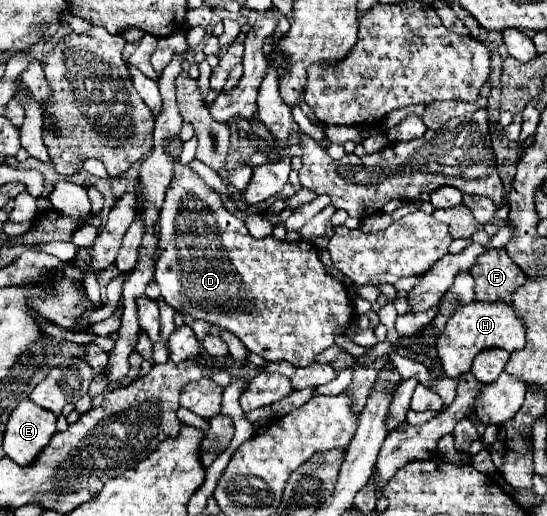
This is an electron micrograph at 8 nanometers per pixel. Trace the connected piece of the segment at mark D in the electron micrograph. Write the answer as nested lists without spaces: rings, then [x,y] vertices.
[[[182,140],[166,144],[166,154],[174,158],[174,178],[160,210],[162,254],[156,264],[154,280],[162,290],[162,298],[174,310],[188,312],[192,318],[230,330],[250,352],[260,354],[266,362],[286,360],[296,368],[312,364],[316,354],[334,344],[334,330],[348,328],[354,316],[354,306],[346,294],[346,286],[326,274],[318,252],[310,242],[280,242],[272,236],[258,240],[250,236],[246,224],[224,208],[222,198],[208,188],[190,166],[180,164],[180,152]]]

